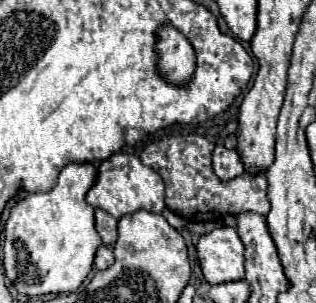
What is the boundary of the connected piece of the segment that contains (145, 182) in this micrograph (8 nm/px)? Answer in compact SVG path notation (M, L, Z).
M115 153L109 161L103 161L99 165L97 181L87 193L89 205L93 205L95 209L107 211L117 219L141 209L151 213L161 213L165 209L163 199L165 199L163 179L153 169L145 167L137 155L131 155L131 153Z

